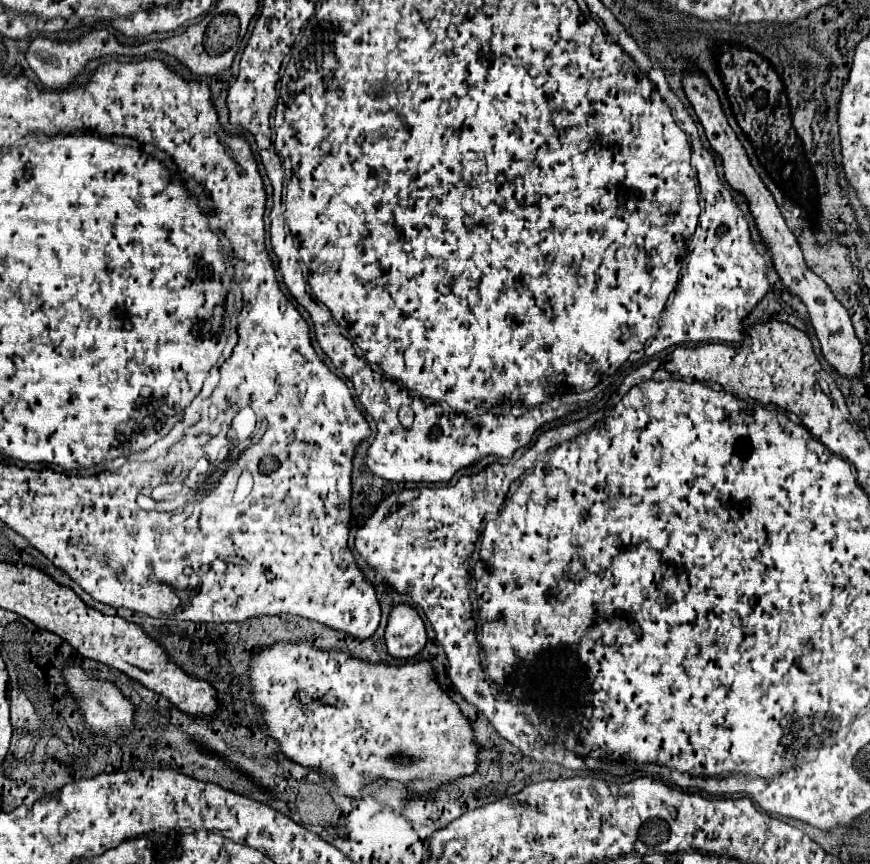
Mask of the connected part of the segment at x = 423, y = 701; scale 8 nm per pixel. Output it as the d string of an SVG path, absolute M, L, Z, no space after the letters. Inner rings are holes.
M282 641L282 643L274 643L274 645L270 645L268 649L264 649L262 653L258 653L254 659L252 659L252 691L254 691L254 701L264 709L264 721L266 721L266 731L280 743L280 749L282 749L282 753L288 757L288 759L292 759L292 761L296 761L296 763L300 763L300 765L306 765L306 767L314 767L314 769L320 769L320 771L324 771L326 775L330 775L336 783L338 783L338 787L340 787L340 791L344 793L344 795L350 795L350 797L360 797L360 793L362 793L362 787L366 785L366 783L372 783L374 779L378 779L378 777L386 777L386 779L394 779L394 781L400 781L400 783L404 783L404 785L408 785L410 787L410 793L422 793L422 795L426 795L430 789L434 789L434 787L438 787L438 785L442 785L442 783L448 783L448 781L452 781L452 779L456 779L456 777L460 777L460 775L470 775L470 773L474 773L476 771L476 755L478 755L478 745L474 745L474 741L472 741L472 729L470 729L470 725L468 725L468 719L460 713L460 709L458 709L458 705L456 703L452 703L450 701L450 697L438 687L438 683L434 681L434 673L432 673L432 667L430 667L430 663L428 661L410 661L410 663L406 663L406 665L398 665L398 667L392 667L392 665L382 665L382 663L378 663L378 665L368 665L368 663L362 663L360 659L354 659L354 657L350 657L348 653L344 653L344 651L336 651L336 649L332 649L332 651L324 651L324 649L316 649L314 645L310 645L310 643L288 643L288 641ZM328 693L328 697L332 695L332 703L326 703L326 699L324 699L324 695ZM456 727L458 729L470 729L470 735L458 735L458 739L456 739Z

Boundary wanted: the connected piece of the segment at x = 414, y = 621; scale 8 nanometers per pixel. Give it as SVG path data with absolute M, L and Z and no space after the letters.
M398 605L392 609L384 637L388 653L396 659L412 659L426 647L428 639L424 621L408 605Z

